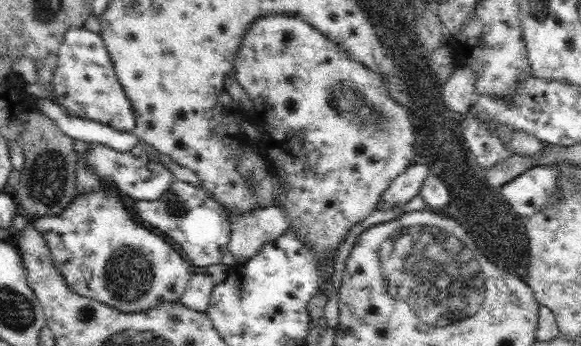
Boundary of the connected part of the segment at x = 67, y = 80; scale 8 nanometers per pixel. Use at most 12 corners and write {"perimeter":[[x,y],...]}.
{"perimeter":[[74,26],[51,84],[73,116],[133,131],[100,34]]}

